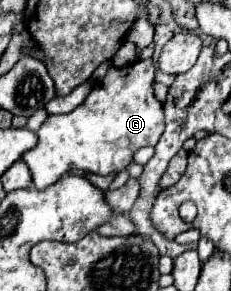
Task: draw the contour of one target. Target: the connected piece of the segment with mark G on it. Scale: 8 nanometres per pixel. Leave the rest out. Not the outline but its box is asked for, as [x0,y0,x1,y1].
[22,58,164,191]

